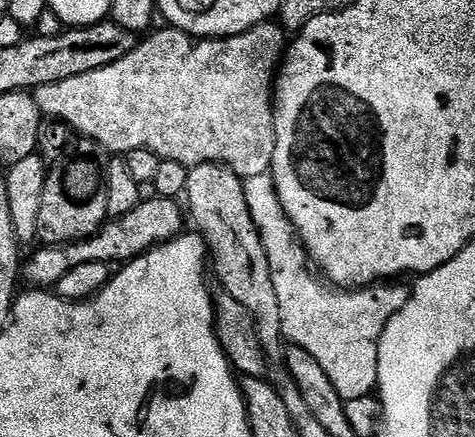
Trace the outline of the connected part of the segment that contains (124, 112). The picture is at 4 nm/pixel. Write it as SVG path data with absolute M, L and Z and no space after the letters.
M273 20L261 22L247 32L227 35L225 38L197 38L191 34L184 34L182 30L164 28L165 30L159 31L158 34L150 33L144 40L138 41L137 47L127 56L123 56L123 60L115 60L115 64L95 68L95 72L83 72L83 76L71 76L71 80L40 86L35 92L35 97L46 119L66 122L78 135L93 139L113 156L125 156L133 149L149 149L161 160L178 161L185 167L198 166L204 162L221 162L225 166L230 166L242 180L268 174L272 171L275 156L275 124L273 123L275 79L287 49L287 37L285 38L284 32L275 23L276 21Z

